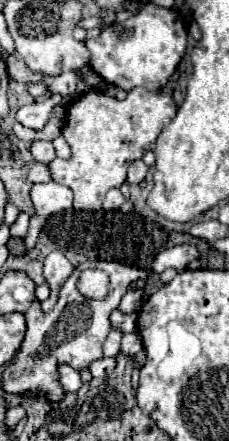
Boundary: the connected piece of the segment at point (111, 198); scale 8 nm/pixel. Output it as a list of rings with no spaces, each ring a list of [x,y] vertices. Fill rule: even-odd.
[[[112,188],[104,198],[104,210],[120,210],[122,204],[124,204],[124,196],[118,188]]]

